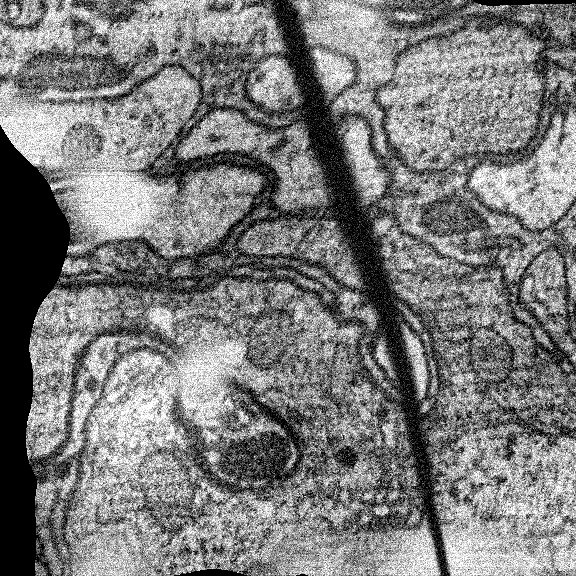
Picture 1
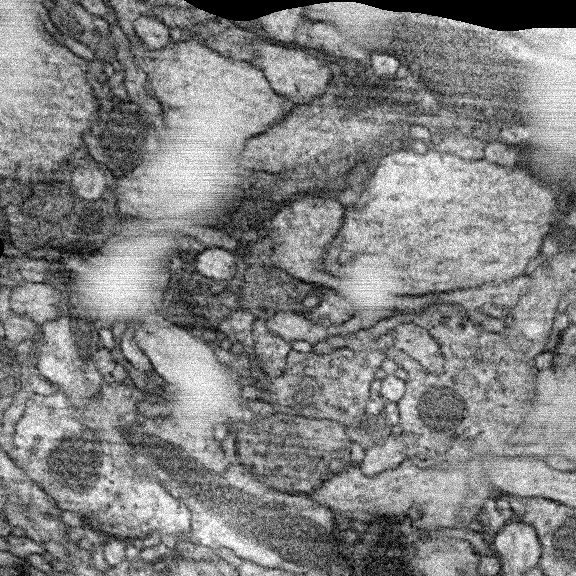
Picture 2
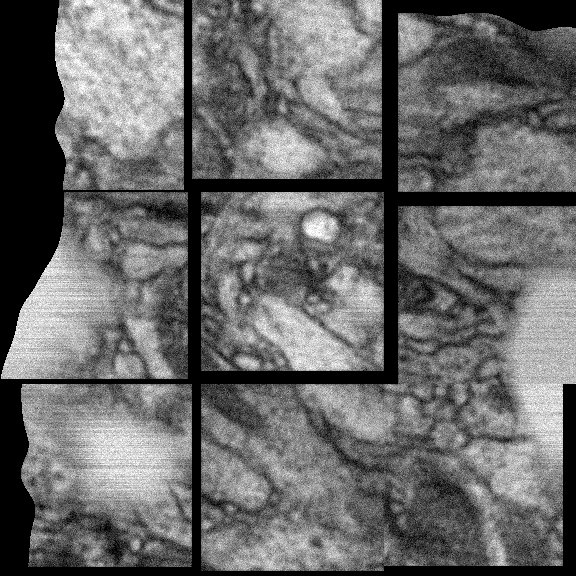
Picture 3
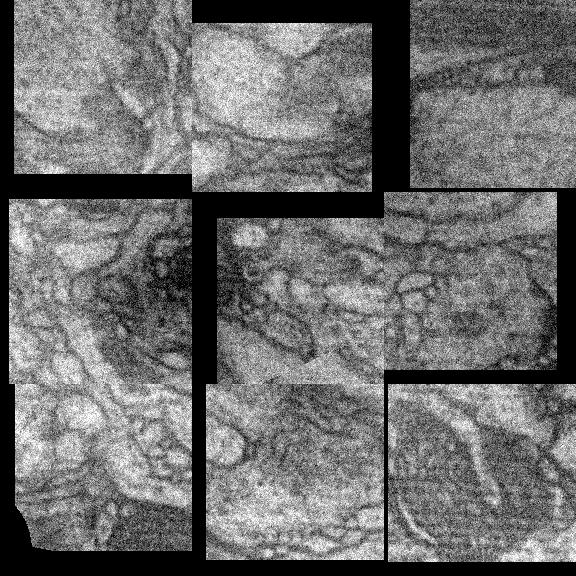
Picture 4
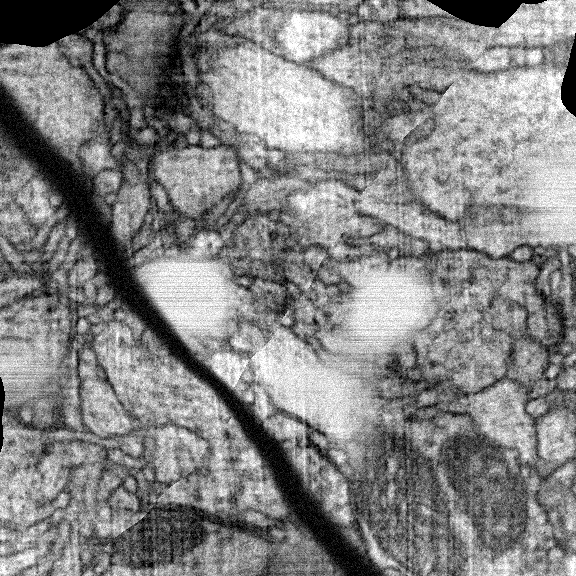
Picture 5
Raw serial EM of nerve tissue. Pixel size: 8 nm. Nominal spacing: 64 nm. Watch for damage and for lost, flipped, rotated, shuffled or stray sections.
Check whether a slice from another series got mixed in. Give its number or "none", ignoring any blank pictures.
1

